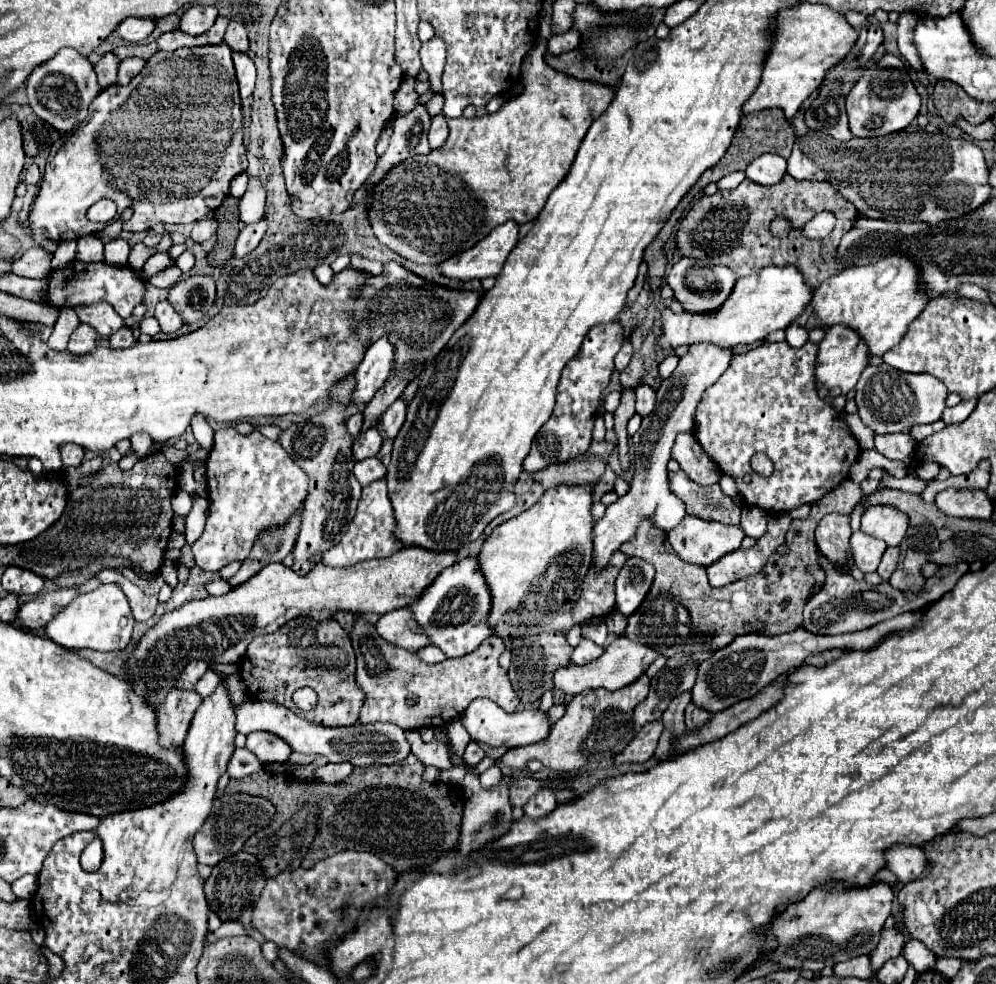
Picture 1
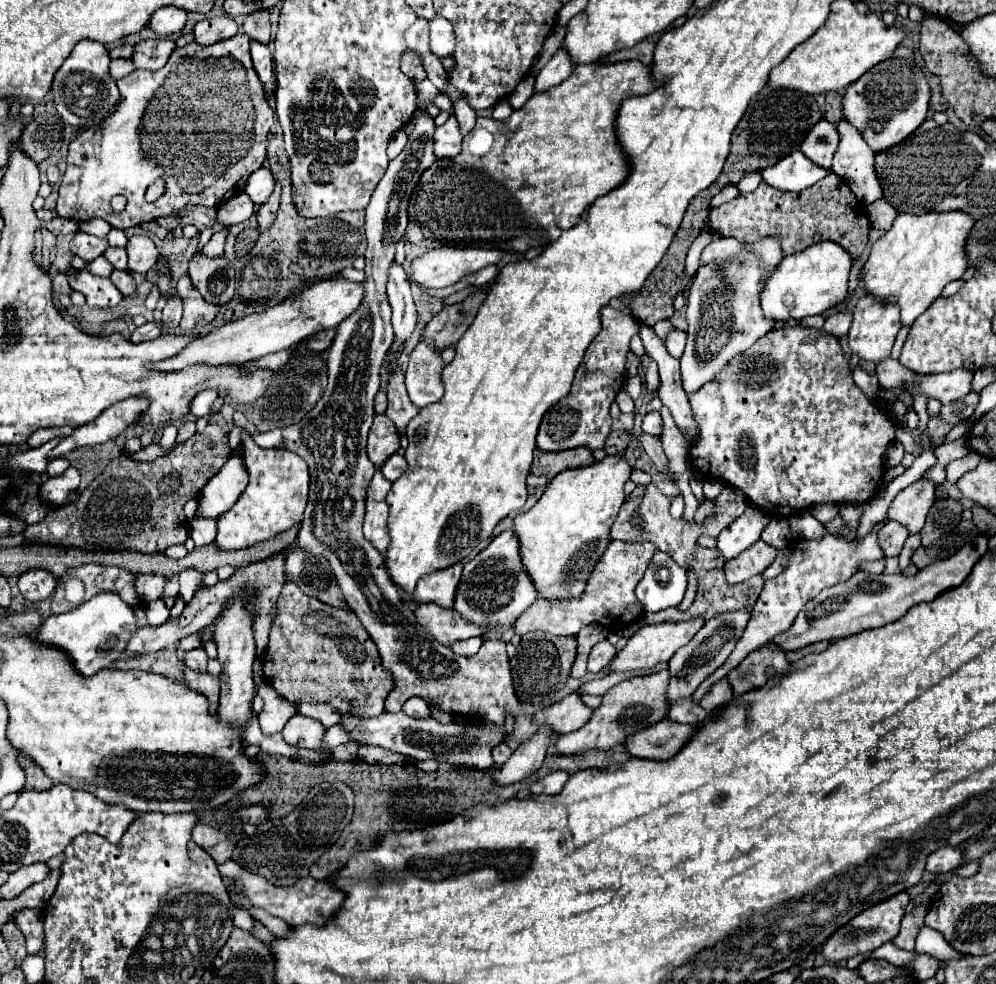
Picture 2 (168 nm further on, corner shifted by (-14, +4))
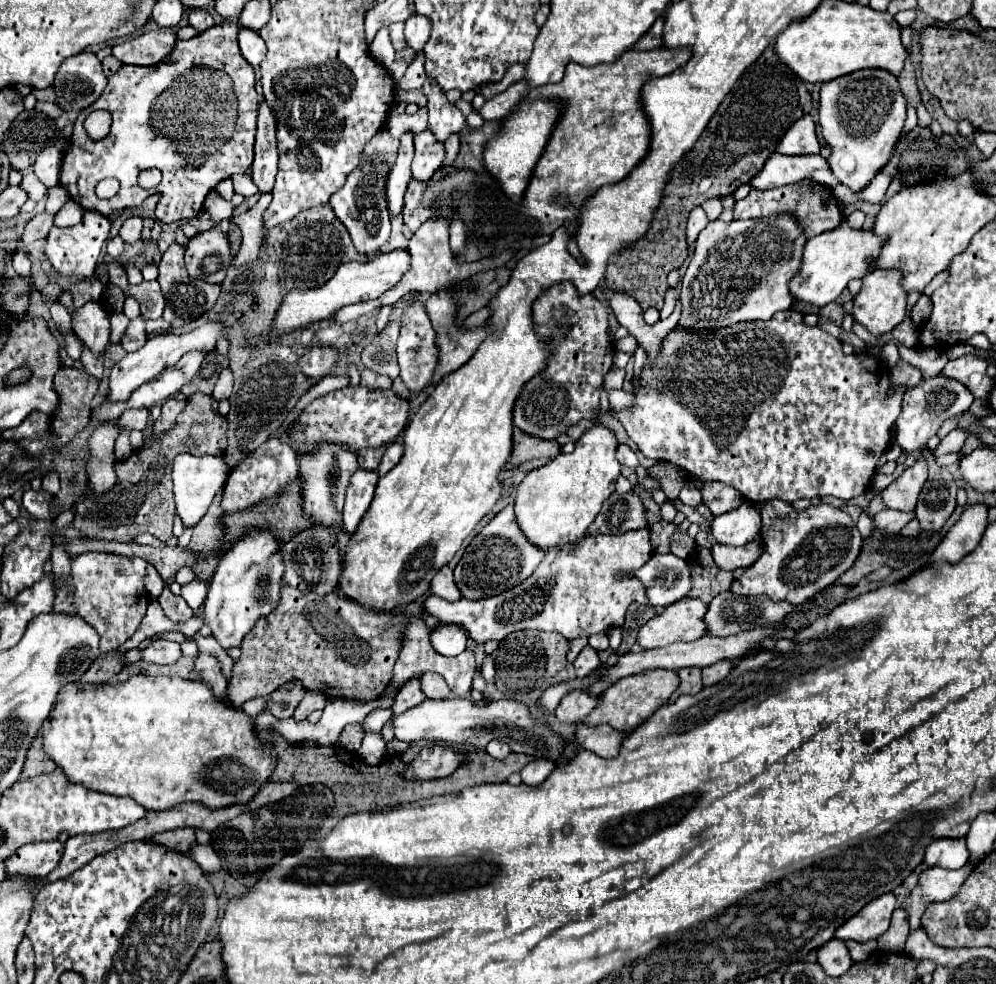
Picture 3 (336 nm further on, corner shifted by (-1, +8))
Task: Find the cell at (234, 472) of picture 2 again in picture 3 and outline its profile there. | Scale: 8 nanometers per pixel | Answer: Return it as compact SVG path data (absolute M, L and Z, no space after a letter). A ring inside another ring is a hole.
M178 454L172 468L172 480L174 480L174 502L176 512L184 524L184 528L194 528L202 516L206 514L208 506L212 504L216 492L226 482L228 468L224 456L192 456L192 454Z

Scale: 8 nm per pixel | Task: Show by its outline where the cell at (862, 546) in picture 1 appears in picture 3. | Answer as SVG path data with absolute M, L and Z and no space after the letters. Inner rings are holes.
M882 510L874 516L874 522L880 530L886 530L890 534L900 532L912 518L916 518L914 512L898 512L898 510Z

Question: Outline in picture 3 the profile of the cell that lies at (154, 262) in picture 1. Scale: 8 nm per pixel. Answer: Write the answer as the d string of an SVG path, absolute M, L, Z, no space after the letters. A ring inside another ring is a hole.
M212 226L192 238L186 246L186 268L192 278L204 282L222 282L232 262L228 234L220 226Z

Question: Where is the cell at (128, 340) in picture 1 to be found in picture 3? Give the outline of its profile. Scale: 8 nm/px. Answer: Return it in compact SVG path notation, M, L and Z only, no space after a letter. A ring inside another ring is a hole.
M140 316L130 320L130 324L122 336L122 348L126 352L136 352L138 348L142 348L146 344L146 340L148 340L148 336L144 330L144 320Z

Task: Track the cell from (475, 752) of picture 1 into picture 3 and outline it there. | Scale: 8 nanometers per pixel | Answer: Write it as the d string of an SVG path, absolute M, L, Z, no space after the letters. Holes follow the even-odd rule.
M498 740L490 742L490 744L486 746L486 750L488 750L494 758L506 758L506 754L510 754L510 746L504 744L504 742L498 742Z

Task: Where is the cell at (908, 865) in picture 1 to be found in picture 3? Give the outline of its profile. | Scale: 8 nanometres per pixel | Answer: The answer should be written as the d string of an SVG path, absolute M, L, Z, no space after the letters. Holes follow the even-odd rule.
M942 838L932 842L926 848L926 860L928 866L940 866L940 868L962 868L968 862L968 848L964 838Z

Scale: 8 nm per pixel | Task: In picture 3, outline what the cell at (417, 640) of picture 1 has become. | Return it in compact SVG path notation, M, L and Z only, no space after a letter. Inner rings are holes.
M630 530L626 534L618 536L590 536L582 538L574 550L566 550L566 546L554 546L554 550L546 552L544 560L540 566L534 570L530 578L526 578L522 584L506 590L506 594L498 594L494 598L482 598L482 600L458 600L458 602L448 602L438 596L428 596L424 602L424 608L428 614L438 618L440 624L458 624L462 626L472 640L476 642L488 642L488 640L502 640L514 630L544 630L544 632L560 632L568 640L598 634L598 632L608 632L612 628L620 628L624 624L626 610L632 602L640 602L644 606L652 606L650 600L646 598L646 588L642 588L642 582L638 578L616 578L618 570L638 570L644 566L652 556L652 546L650 546L650 530Z

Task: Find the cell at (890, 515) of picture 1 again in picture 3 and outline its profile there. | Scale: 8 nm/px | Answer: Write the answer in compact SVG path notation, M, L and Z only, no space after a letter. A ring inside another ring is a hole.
M918 458L910 468L906 468L884 492L882 500L886 508L902 510L902 512L912 512L918 500L918 494L928 478L928 464L926 458Z

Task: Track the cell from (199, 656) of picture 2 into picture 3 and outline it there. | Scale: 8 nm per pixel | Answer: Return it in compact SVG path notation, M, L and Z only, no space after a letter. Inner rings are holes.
M156 638L142 650L142 658L140 660L154 662L154 664L172 664L180 656L182 656L182 652L180 652L180 644L178 642Z

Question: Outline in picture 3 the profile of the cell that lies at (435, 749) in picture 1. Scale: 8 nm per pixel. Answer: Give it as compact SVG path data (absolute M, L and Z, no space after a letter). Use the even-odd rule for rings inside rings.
M410 678L410 682L406 682L394 696L394 706L392 712L394 714L402 714L414 706L418 706L420 702L424 702L424 694L420 690L420 680L418 678Z

